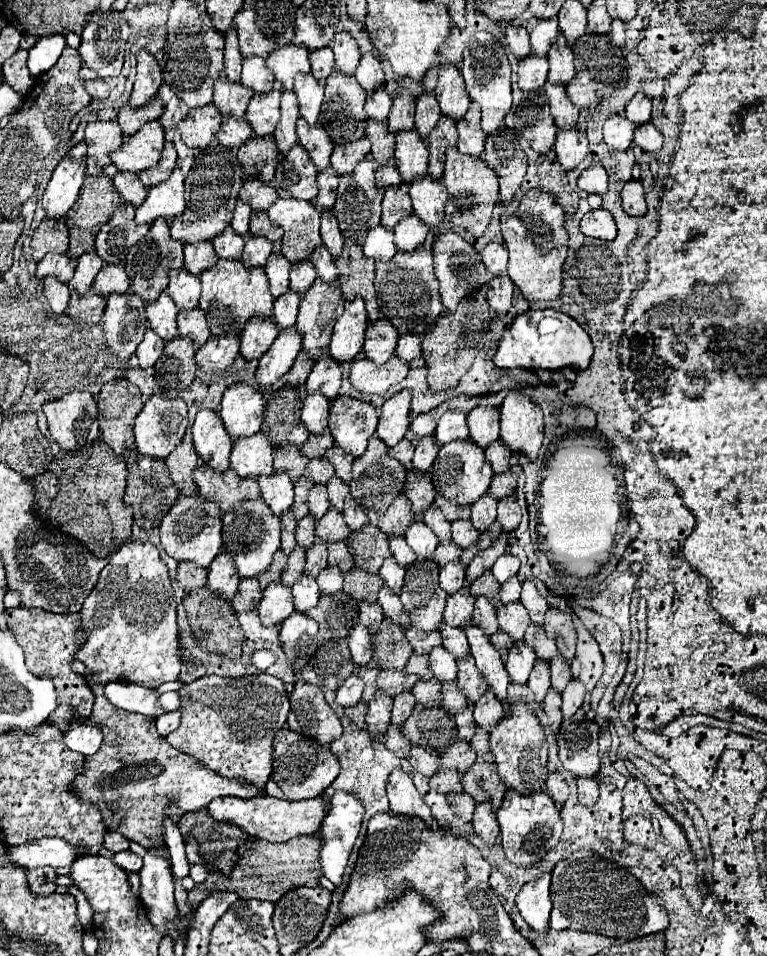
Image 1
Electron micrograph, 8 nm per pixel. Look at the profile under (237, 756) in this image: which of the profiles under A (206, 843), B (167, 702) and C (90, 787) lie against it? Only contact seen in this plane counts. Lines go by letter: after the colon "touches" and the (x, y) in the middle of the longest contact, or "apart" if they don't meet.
A: apart
B: touches (179, 698)
C: touches (209, 768)

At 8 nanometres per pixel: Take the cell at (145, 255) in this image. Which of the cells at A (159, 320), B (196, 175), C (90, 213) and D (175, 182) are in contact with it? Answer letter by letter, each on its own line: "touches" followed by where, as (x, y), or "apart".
A: touches (156, 299)
B: touches (172, 237)
C: apart
D: touches (160, 218)

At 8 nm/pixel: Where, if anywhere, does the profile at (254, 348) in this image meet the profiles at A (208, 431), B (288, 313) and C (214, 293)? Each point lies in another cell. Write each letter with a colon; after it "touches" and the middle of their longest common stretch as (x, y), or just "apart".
A: apart
B: touches (275, 324)
C: touches (250, 321)

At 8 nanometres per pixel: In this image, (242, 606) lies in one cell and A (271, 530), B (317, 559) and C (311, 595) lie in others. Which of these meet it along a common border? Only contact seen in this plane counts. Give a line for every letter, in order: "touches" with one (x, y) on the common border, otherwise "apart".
A: touches (248, 578)
B: apart
C: apart

